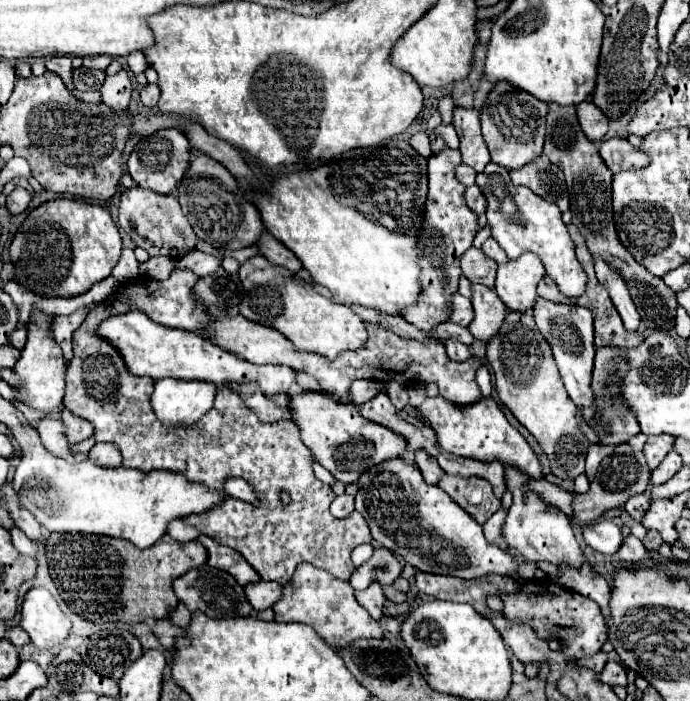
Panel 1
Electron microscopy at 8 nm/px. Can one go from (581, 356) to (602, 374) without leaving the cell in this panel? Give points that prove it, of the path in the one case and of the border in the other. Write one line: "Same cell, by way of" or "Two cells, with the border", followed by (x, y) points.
Two cells, with the border (590, 424), (593, 415), (595, 414), (595, 408), (593, 405), (594, 393), (591, 389), (591, 381), (596, 348)

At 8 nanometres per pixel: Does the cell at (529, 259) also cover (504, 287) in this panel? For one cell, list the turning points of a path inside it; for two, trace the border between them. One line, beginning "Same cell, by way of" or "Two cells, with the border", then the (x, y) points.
Same cell, by way of (518, 273)

